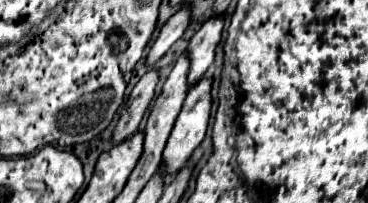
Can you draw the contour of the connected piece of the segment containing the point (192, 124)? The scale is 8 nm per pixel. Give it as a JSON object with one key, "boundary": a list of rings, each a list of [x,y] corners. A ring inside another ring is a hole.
{"boundary":[[[199,80],[187,94],[181,114],[177,116],[177,122],[171,130],[171,136],[167,140],[167,146],[163,150],[163,162],[159,166],[159,170],[167,176],[173,178],[181,168],[185,168],[185,164],[189,162],[189,158],[193,156],[195,148],[203,142],[205,132],[207,132],[207,122],[209,122],[209,110],[211,110],[211,80]]]}

